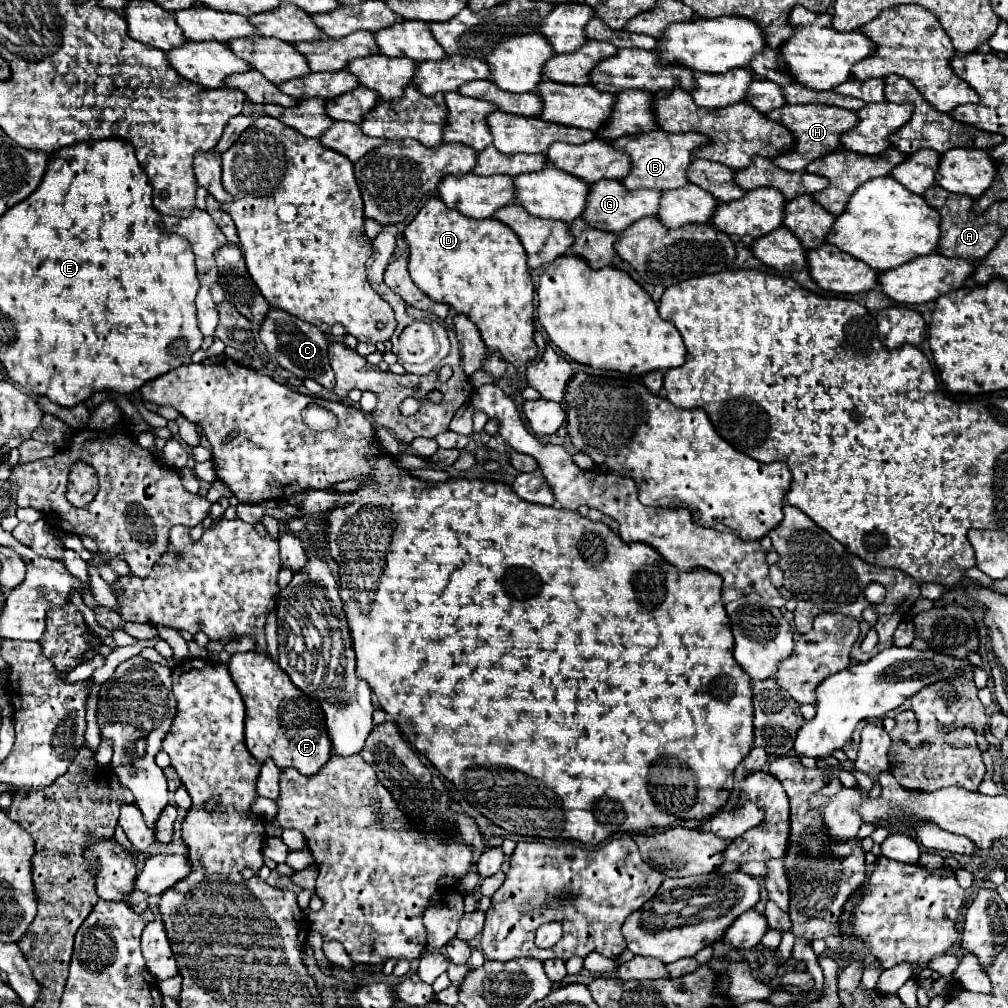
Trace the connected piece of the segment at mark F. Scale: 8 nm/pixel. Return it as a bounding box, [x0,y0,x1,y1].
[228,653,332,775]

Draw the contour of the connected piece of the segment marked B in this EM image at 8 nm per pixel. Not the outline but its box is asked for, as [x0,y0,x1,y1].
[614,131,708,189]

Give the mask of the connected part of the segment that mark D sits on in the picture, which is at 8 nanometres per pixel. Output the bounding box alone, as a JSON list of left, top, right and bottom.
[404,197,538,365]

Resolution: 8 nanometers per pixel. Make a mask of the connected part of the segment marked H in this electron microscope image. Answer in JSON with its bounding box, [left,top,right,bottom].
[766,105,858,171]

